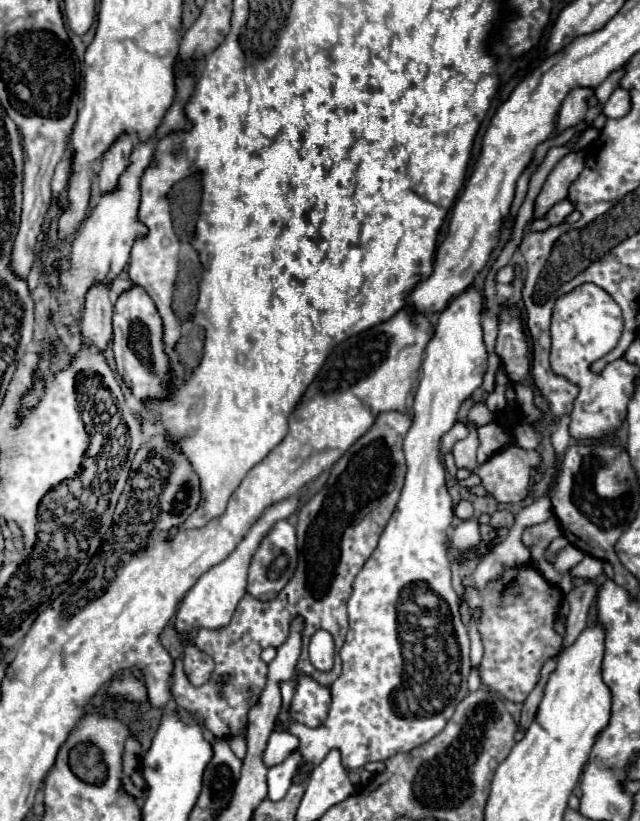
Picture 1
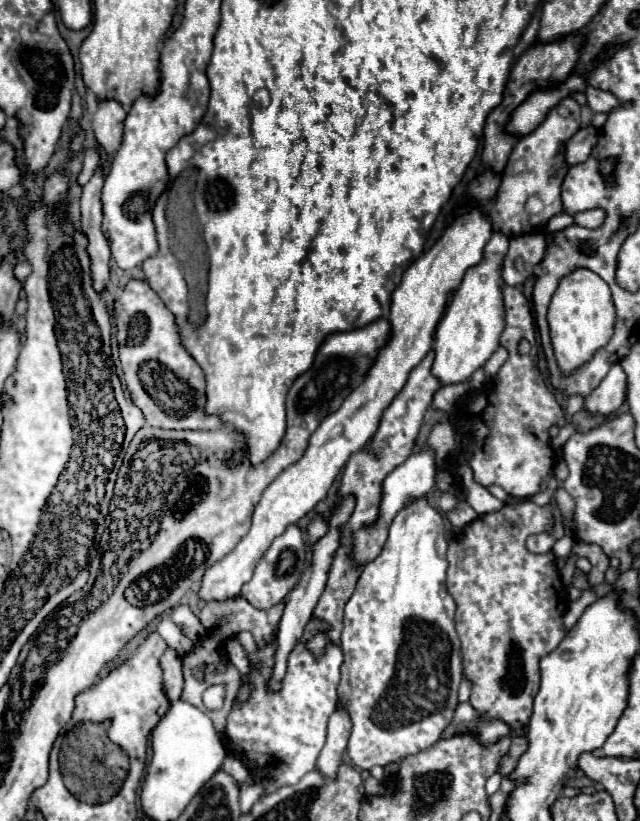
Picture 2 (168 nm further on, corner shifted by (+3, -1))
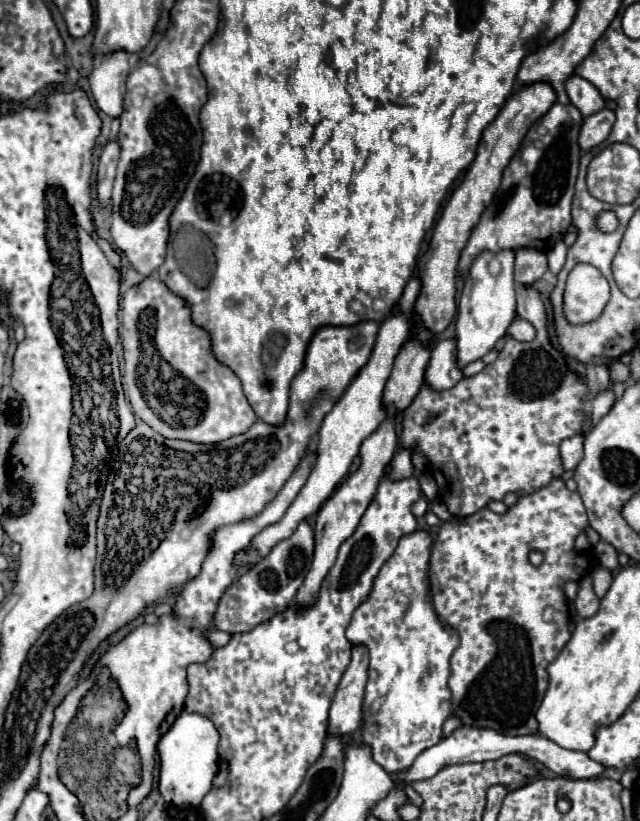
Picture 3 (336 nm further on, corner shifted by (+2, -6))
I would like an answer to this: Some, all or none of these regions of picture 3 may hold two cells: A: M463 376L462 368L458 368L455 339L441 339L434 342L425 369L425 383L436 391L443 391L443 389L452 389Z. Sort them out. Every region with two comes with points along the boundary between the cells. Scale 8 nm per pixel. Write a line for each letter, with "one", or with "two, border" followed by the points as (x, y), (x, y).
A: one

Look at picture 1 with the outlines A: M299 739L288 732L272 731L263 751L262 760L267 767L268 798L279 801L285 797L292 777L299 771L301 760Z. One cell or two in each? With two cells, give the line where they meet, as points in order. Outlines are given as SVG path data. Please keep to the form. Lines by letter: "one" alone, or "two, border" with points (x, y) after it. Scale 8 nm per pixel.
A: two, border (297, 750), (293, 750), (281, 762), (267, 768)

